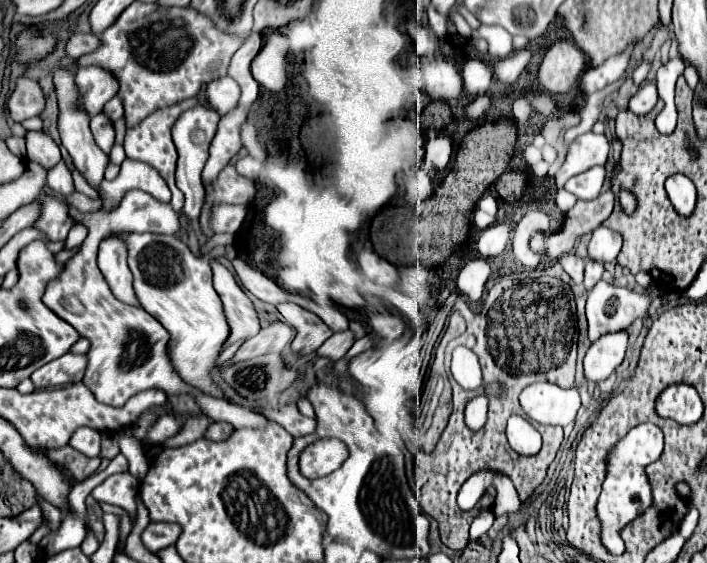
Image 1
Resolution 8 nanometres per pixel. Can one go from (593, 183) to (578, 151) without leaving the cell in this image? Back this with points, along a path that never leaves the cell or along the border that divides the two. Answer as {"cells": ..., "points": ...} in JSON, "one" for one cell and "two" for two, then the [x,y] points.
{"cells":"two","points":[[564,188],[565,183],[571,177],[574,177],[575,175],[580,175],[581,173],[584,173],[585,171],[591,169],[591,167],[605,166]]}

